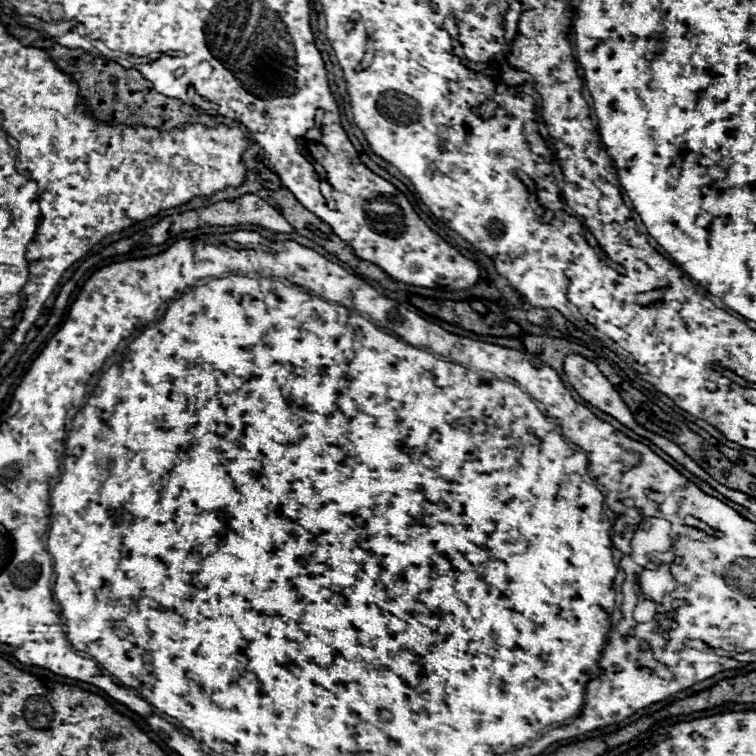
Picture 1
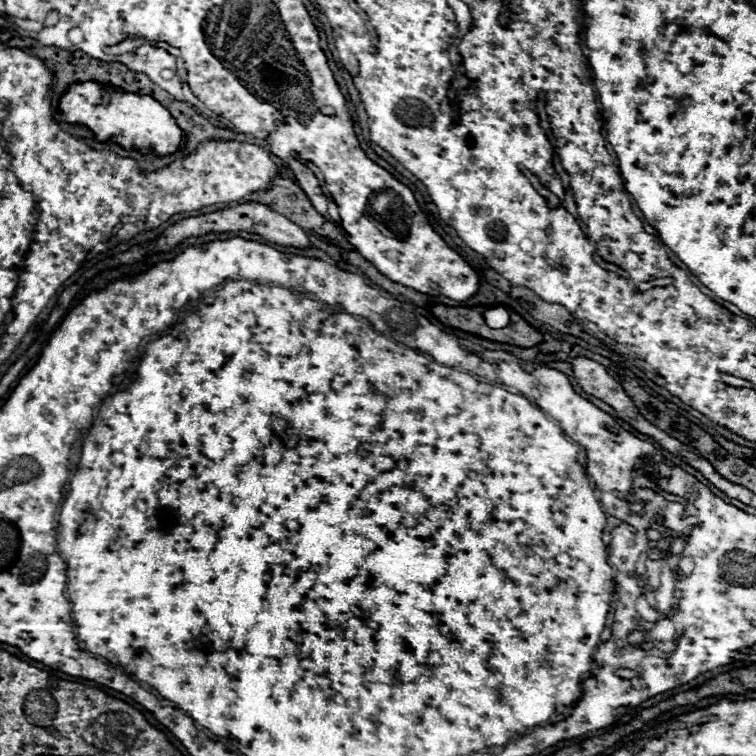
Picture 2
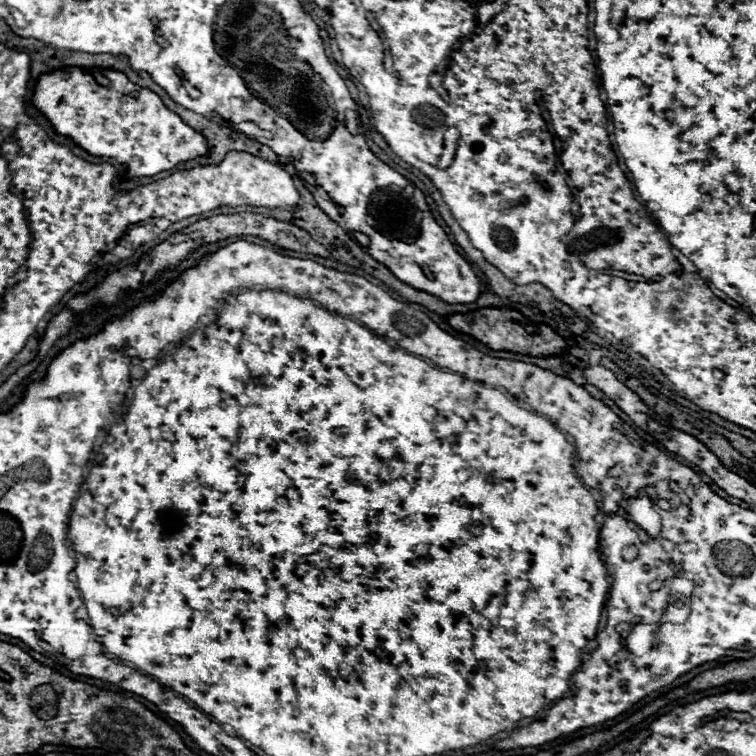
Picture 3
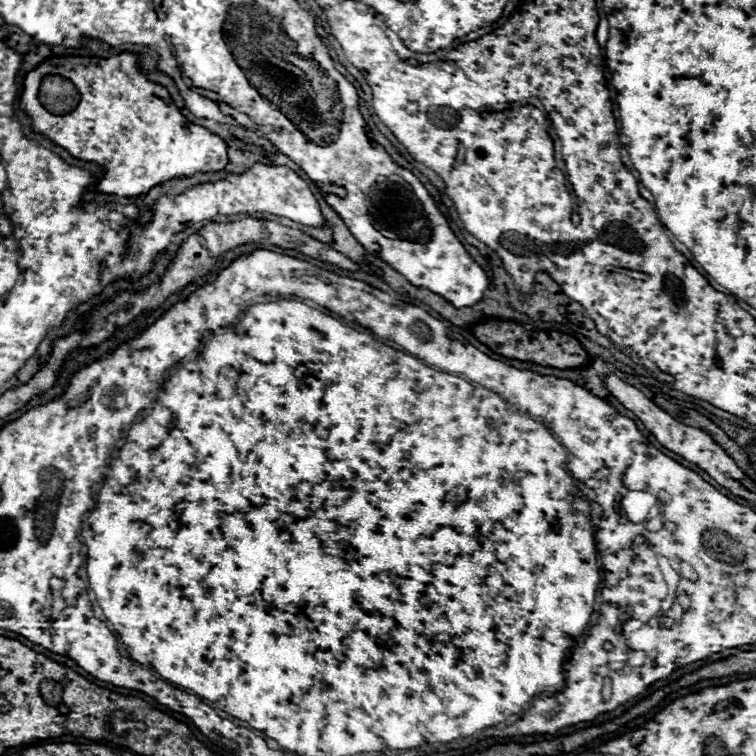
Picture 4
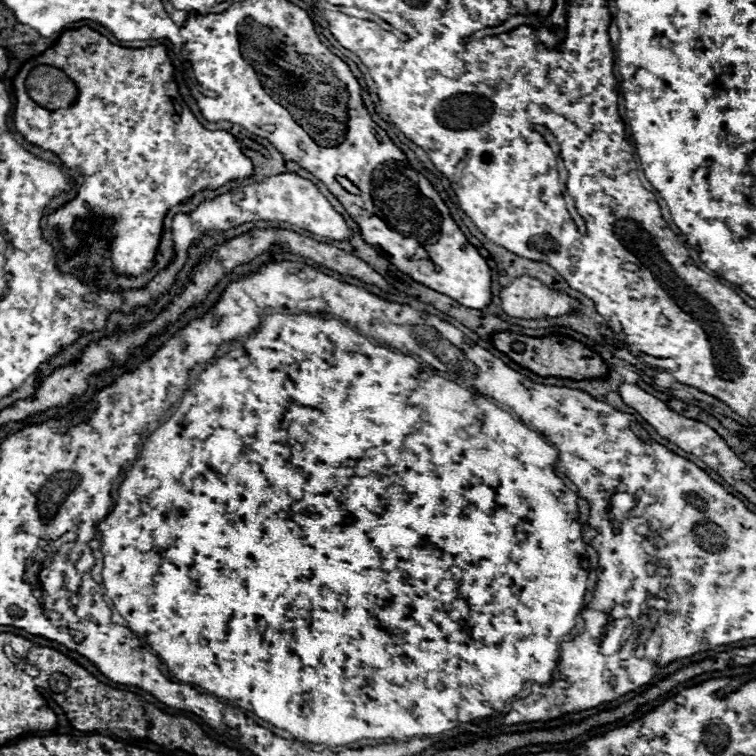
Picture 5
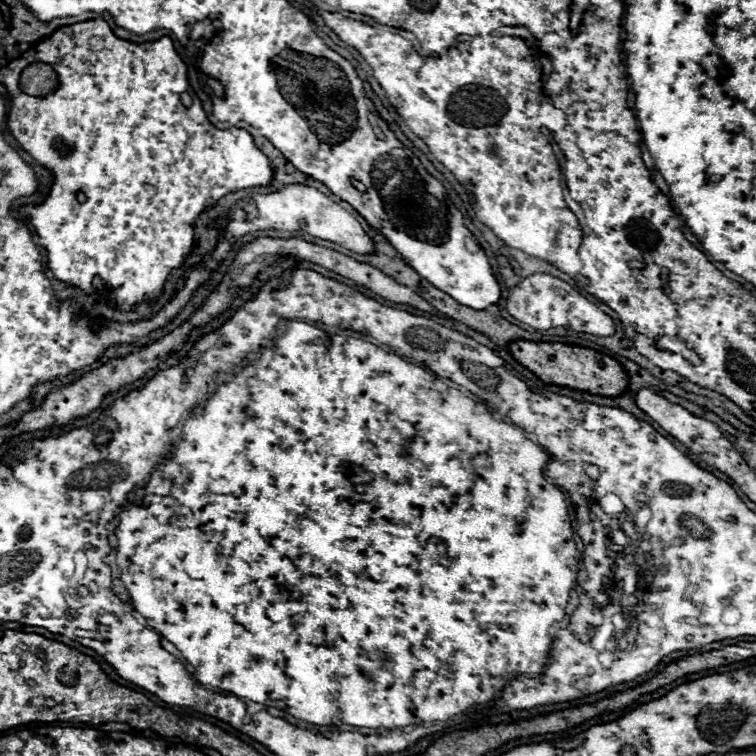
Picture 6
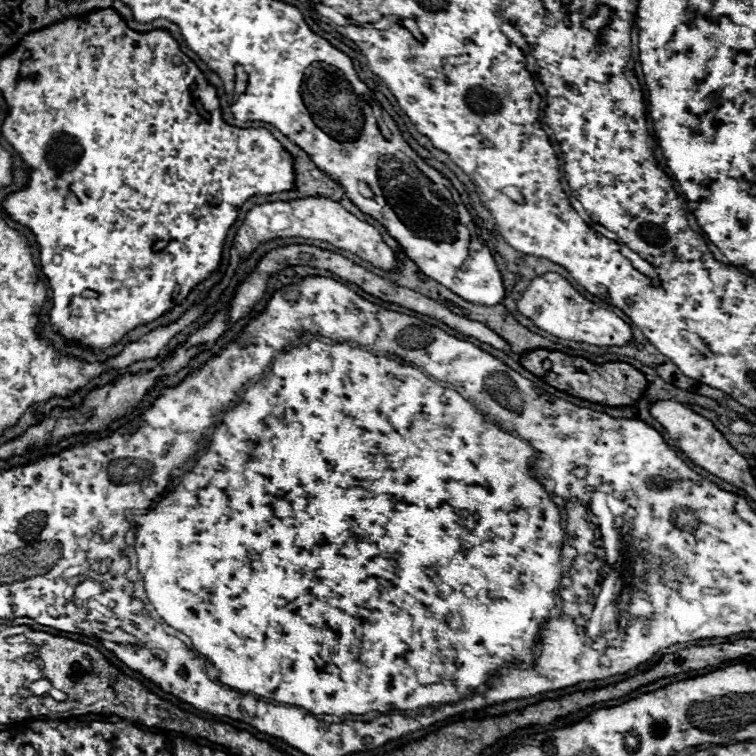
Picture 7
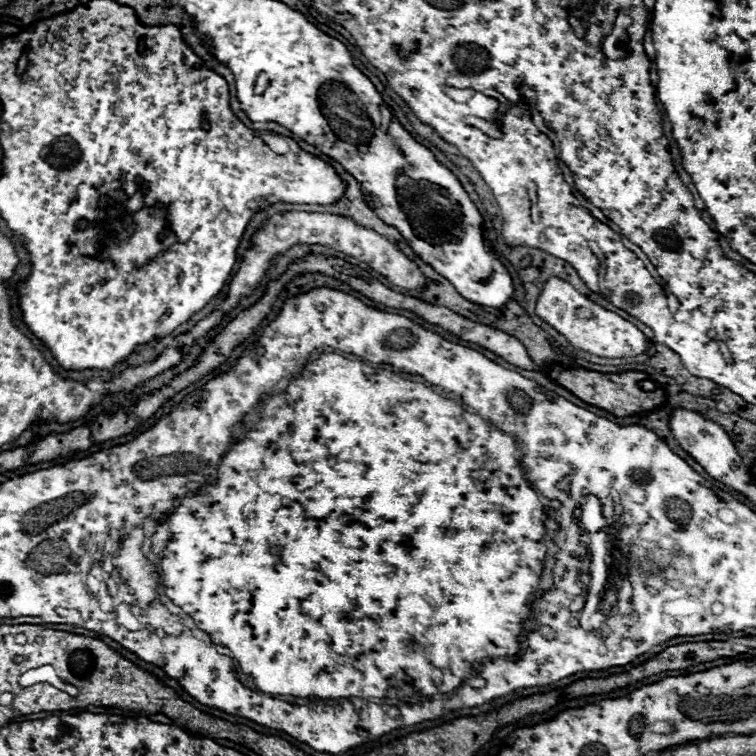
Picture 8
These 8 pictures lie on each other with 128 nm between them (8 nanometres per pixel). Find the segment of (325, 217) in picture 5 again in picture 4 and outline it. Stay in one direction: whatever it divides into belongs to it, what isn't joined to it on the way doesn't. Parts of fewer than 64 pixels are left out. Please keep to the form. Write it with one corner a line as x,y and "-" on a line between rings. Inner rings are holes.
254,164
242,176
228,176
226,180
220,180
216,184
200,184
176,198
162,196
154,208
154,224
142,230
142,238
144,238
142,242
148,244
146,250
150,252
150,258
152,256
156,258
160,252
166,250
166,246
170,244
170,238
186,228
188,220
206,220
216,214
230,216
230,214
242,214
242,212
248,212
248,214
268,212
274,216
300,222
304,226
314,226
314,228
324,228
326,224
320,204
314,198
310,186
292,168
-
148,230
152,230
152,238
148,236

